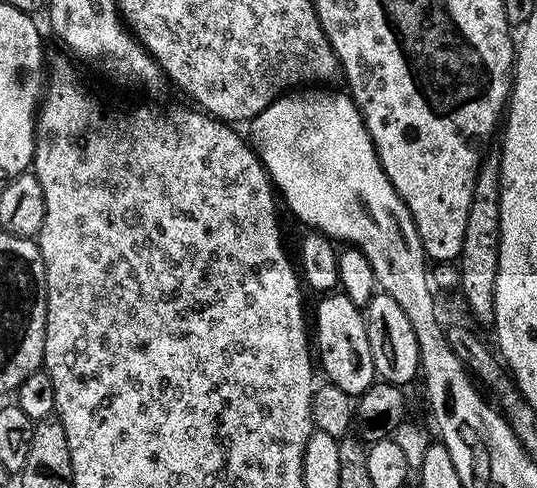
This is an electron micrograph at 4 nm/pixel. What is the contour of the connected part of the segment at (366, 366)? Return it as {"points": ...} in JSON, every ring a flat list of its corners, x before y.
{"points":[[326,293,318,303,318,312,312,315,312,323,318,326,316,335,316,359,326,370,325,378,351,397,363,395,376,382,372,349,368,345,368,333,363,312,341,293]]}

